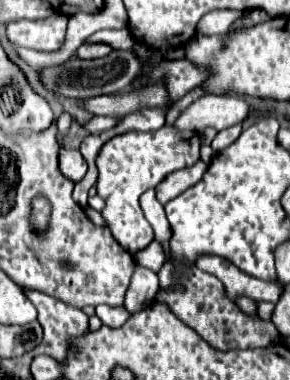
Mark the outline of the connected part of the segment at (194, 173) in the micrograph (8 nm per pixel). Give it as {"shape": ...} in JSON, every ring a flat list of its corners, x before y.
{"shape":[[201,160,191,166,191,168,183,168,177,172,171,172,169,176,165,176,165,180,161,180,161,184,155,188,157,190,157,200,161,204,167,204,169,200,177,198,179,194,183,194,187,188,191,188,193,184,197,184,201,180,201,176,205,174,207,164,203,164]]}

